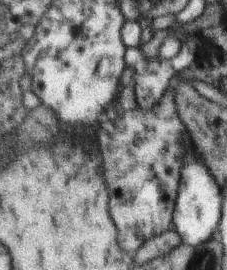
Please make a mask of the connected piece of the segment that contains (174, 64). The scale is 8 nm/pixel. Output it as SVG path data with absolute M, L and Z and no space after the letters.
M129 47L129 67L135 72L134 87L137 103L145 110L157 108L170 89L173 78L194 64L195 58L179 56L175 60L157 56L148 58L141 47Z

